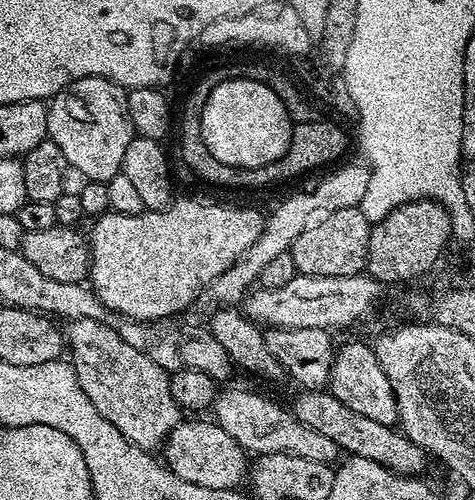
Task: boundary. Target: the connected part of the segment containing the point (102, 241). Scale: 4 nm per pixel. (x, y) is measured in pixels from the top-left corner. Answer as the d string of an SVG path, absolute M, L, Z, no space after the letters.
M175 200L167 209L143 211L140 215L120 215L109 211L93 222L94 230L88 233L90 246L90 272L88 285L111 314L132 321L158 323L162 317L182 313L197 297L203 296L207 285L217 277L252 243L260 237L264 224L263 214L254 209L237 209L234 205L205 205L202 201Z

